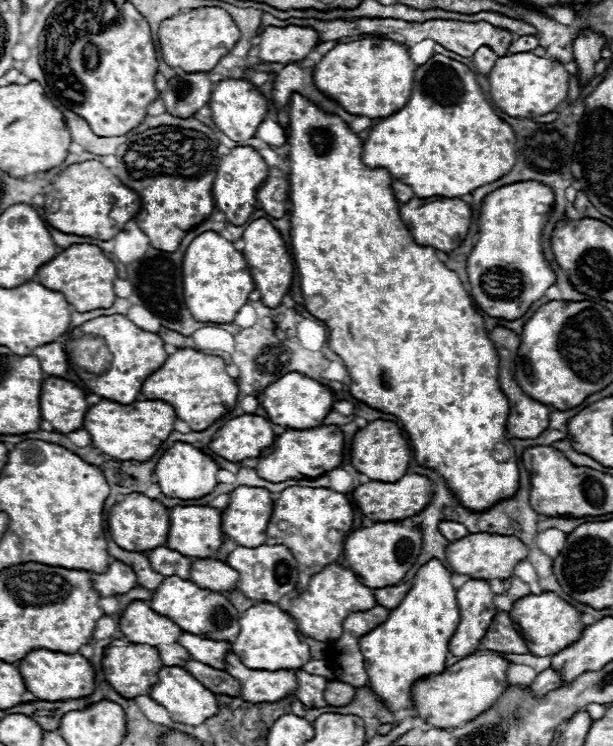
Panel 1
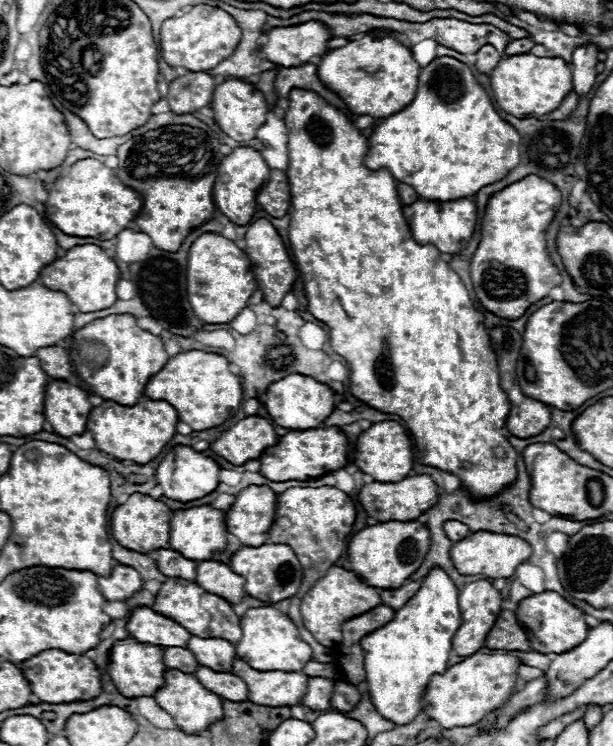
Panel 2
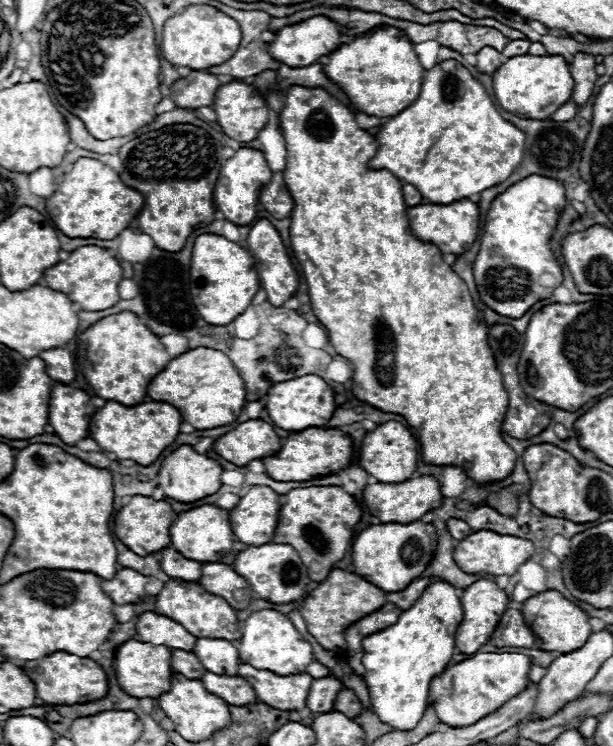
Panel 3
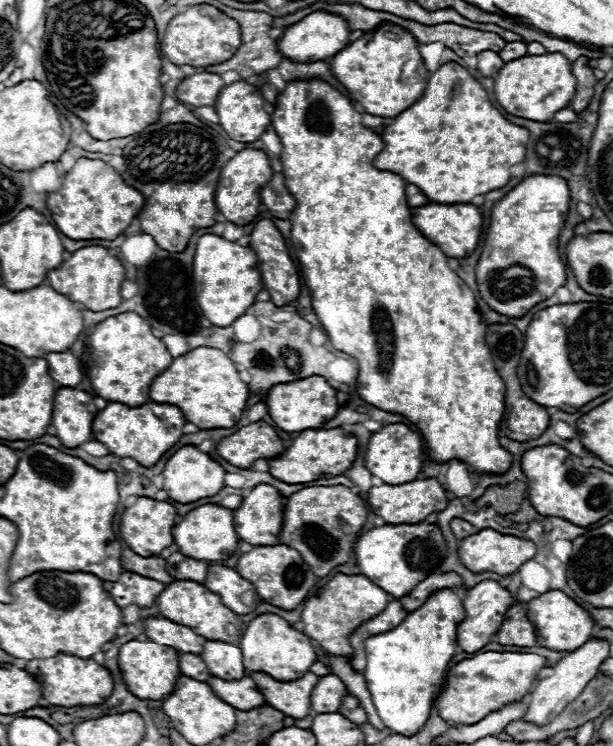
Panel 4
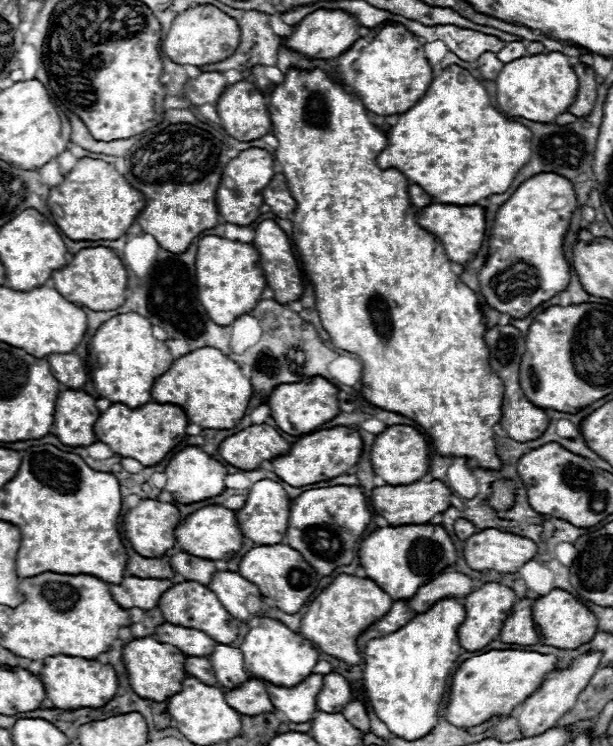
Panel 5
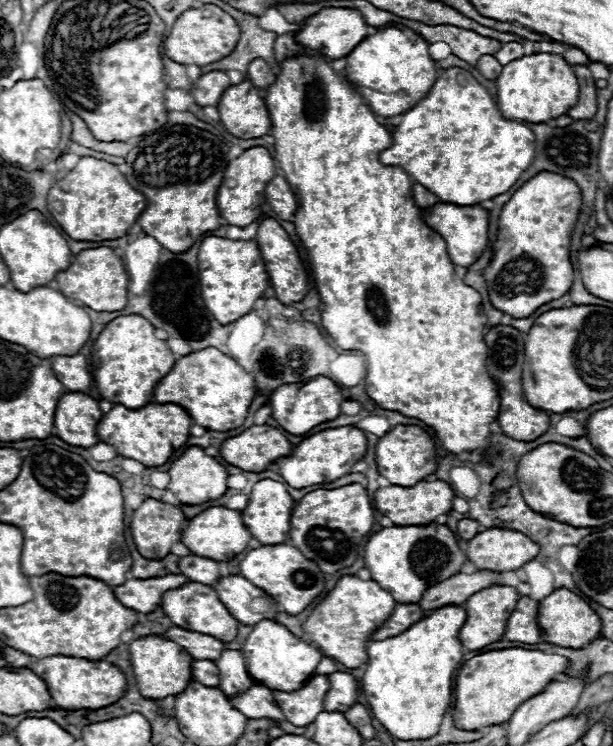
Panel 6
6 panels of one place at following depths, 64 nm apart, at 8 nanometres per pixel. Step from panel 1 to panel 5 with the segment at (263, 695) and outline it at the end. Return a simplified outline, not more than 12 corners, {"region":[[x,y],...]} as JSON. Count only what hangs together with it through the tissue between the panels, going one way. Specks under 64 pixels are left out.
{"region":[[320,674],[292,688],[268,684],[274,708],[290,722],[314,718]]}

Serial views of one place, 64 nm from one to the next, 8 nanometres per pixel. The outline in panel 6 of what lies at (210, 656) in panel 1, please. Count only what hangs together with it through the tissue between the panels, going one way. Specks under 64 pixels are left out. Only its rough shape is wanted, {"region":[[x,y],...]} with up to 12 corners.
{"region":[[224,648],[216,660],[220,686],[236,696],[252,686],[240,650]]}

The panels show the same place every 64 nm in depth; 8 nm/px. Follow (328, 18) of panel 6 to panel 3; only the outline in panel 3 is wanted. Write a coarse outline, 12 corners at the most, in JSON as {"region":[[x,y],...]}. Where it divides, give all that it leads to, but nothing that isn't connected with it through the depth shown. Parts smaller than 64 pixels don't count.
{"region":[[314,16],[276,30],[268,54],[308,66],[340,46],[340,26]]}

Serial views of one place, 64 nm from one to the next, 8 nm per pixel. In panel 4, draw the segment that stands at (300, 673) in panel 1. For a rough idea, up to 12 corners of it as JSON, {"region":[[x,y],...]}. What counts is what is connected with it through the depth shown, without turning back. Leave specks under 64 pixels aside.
{"region":[[334,674],[322,676],[310,696],[316,714],[338,712],[344,682]]}

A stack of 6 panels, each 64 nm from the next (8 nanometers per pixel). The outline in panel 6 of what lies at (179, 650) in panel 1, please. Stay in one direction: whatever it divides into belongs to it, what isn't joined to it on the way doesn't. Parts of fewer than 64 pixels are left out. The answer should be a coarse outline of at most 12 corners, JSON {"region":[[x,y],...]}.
{"region":[[192,660],[192,676],[218,688],[218,668],[212,660]]}

